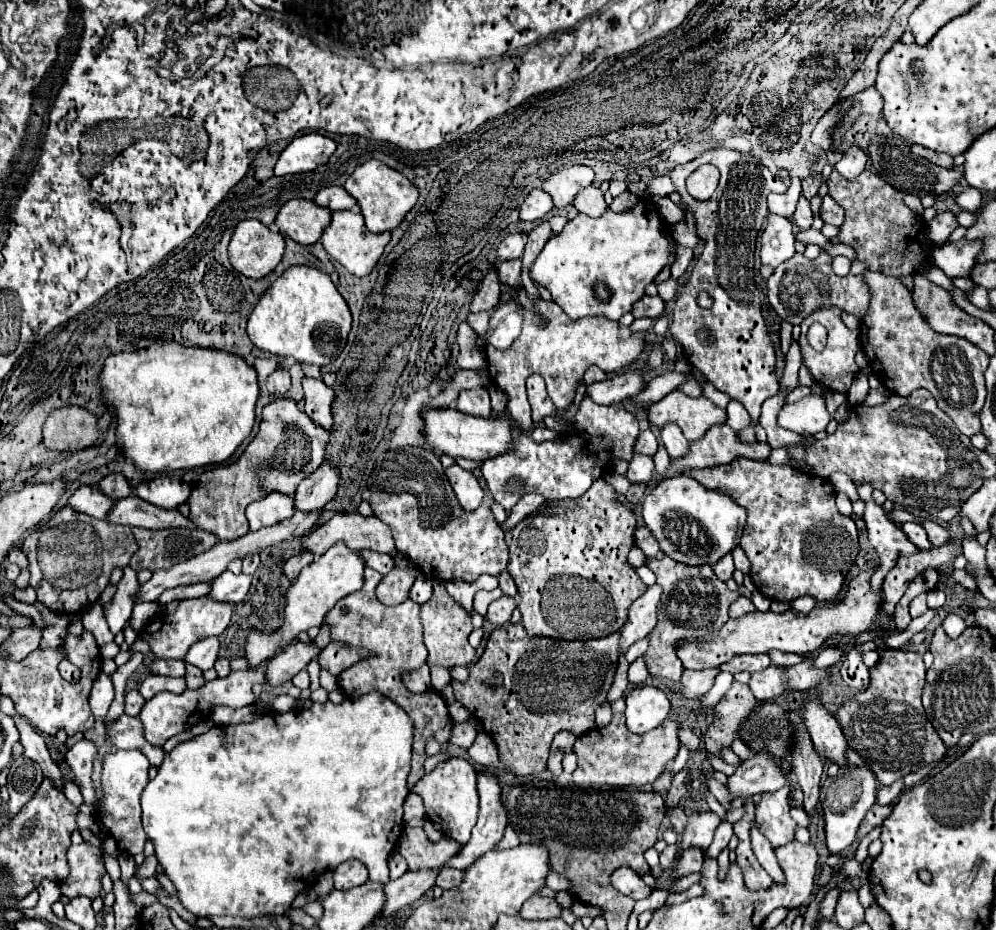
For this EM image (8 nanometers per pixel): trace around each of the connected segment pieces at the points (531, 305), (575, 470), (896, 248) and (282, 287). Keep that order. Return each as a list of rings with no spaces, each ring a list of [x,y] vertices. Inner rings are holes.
[[[502,287],[502,301],[516,299],[524,313],[522,333],[508,349],[486,347],[488,373],[496,387],[500,387],[508,395],[508,415],[510,419],[524,431],[532,429],[530,419],[530,403],[526,397],[526,379],[532,373],[542,373],[548,395],[557,409],[564,409],[574,401],[576,387],[582,383],[582,377],[590,365],[598,365],[606,373],[620,371],[628,363],[632,363],[642,347],[644,333],[632,333],[630,327],[618,325],[618,321],[610,321],[604,317],[582,317],[570,319],[562,307],[552,301],[544,301],[542,297],[530,299],[522,287]]]
[[[586,395],[576,411],[572,435],[568,435],[568,439],[561,434],[553,440],[539,444],[526,433],[522,433],[512,441],[512,447],[506,453],[484,461],[482,475],[492,497],[506,511],[510,511],[526,493],[538,493],[546,499],[576,497],[588,491],[592,481],[602,477],[612,467],[610,463],[618,459],[632,459],[632,445],[638,433],[640,429],[636,417],[622,403],[598,405]]]
[[[832,171],[828,179],[824,179],[822,175],[808,175],[806,179],[802,179],[802,193],[806,197],[814,195],[814,185],[820,187],[822,183],[828,185],[830,197],[834,197],[836,203],[840,203],[846,211],[844,223],[838,233],[840,243],[852,247],[856,251],[856,259],[866,263],[870,271],[880,271],[892,277],[906,277],[918,273],[920,269],[928,267],[928,263],[932,263],[934,243],[928,239],[926,221],[922,221],[904,203],[902,191],[896,191],[872,171],[862,171],[862,175],[854,181],[842,179],[838,171]]]
[[[306,265],[286,269],[262,295],[248,319],[248,337],[258,347],[278,357],[294,357],[298,363],[328,365],[346,345],[350,309],[332,279]]]

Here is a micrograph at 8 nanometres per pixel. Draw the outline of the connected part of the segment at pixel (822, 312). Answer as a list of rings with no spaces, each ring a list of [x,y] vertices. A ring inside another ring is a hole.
[[[822,307],[822,309],[814,311],[810,317],[806,317],[806,319],[802,321],[800,347],[802,347],[802,355],[804,355],[804,365],[806,365],[806,369],[810,371],[810,375],[814,377],[814,381],[820,383],[820,385],[824,385],[824,387],[830,389],[830,391],[838,391],[838,393],[848,395],[850,385],[852,385],[852,381],[854,381],[854,375],[858,373],[858,365],[856,365],[854,357],[856,357],[856,353],[858,353],[858,349],[860,349],[860,335],[858,335],[858,331],[850,331],[850,329],[844,325],[842,313],[844,313],[844,311],[838,309],[838,307]],[[814,321],[822,323],[822,325],[828,329],[828,343],[826,343],[824,351],[820,351],[820,353],[816,353],[814,349],[810,349],[810,345],[808,345],[808,341],[806,341],[806,331],[808,331],[808,327],[810,327]]]

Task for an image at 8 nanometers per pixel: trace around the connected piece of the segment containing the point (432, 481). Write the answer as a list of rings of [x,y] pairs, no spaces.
[[[402,447],[396,451],[386,451],[376,459],[376,465],[368,477],[368,501],[374,515],[382,519],[394,531],[396,549],[412,559],[418,569],[428,575],[428,579],[464,579],[474,583],[480,575],[500,575],[508,565],[508,547],[504,541],[504,531],[498,527],[488,505],[480,505],[476,511],[466,511],[458,505],[458,499],[444,475],[444,467],[432,451],[420,447]]]

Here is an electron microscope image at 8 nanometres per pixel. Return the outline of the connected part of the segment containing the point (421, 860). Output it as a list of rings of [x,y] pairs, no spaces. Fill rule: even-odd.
[[[418,827],[402,831],[396,851],[408,861],[408,867],[412,871],[418,871],[442,867],[458,851],[458,847],[460,845],[446,835],[438,843],[430,843],[426,833]]]

